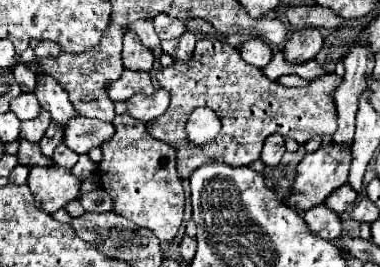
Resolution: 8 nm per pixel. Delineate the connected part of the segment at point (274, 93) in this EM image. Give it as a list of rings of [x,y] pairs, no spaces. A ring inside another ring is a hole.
[[[201,38],[191,60],[175,60],[171,66],[159,68],[157,82],[171,94],[171,104],[165,114],[161,114],[161,118],[155,118],[147,124],[147,130],[153,138],[177,146],[177,172],[181,180],[187,180],[193,170],[205,162],[221,160],[233,168],[249,166],[251,162],[259,160],[261,144],[271,134],[281,134],[283,138],[293,138],[299,144],[305,144],[315,134],[333,134],[337,128],[337,114],[329,94],[335,92],[341,76],[323,74],[321,78],[309,80],[305,88],[287,88],[265,78],[255,66],[249,66],[239,56],[237,48],[227,42]],[[197,106],[211,108],[223,122],[221,134],[203,146],[187,142],[185,136],[185,122]]]

